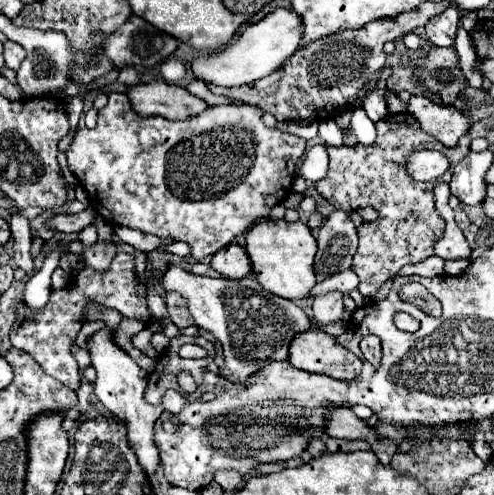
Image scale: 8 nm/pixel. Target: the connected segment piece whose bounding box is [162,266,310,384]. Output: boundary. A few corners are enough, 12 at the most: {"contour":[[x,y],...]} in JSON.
{"contour":[[170,266],[164,290],[188,300],[222,344],[234,384],[286,360],[310,330],[302,308],[242,280]]}

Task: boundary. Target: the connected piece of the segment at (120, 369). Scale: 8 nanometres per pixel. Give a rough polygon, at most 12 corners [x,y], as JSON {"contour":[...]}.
{"contour":[[90,340],[94,394],[128,430],[140,468],[160,466],[154,424],[186,400],[168,390],[158,406],[144,400],[148,374],[112,340]]}

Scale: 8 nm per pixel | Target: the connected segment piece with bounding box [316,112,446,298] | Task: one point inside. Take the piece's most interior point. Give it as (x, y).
(408, 225)

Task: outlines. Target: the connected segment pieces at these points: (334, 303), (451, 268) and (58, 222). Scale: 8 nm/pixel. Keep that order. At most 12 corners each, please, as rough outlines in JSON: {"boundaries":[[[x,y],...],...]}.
{"boundaries":[[[340,292],[316,296],[312,312],[322,324],[342,320]],[[446,260],[444,272],[458,276],[470,266],[470,260]],[[92,208],[58,214],[48,226],[58,232],[82,232],[96,218]]]}

